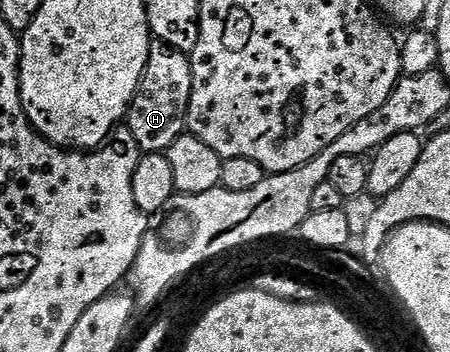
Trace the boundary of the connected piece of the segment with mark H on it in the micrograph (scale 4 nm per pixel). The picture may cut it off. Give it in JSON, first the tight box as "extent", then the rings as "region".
{"extent":[126,42,192,153],"region":[[[153,42],[140,90],[128,106],[126,129],[144,153],[164,153],[185,134],[192,92],[192,61],[174,45]]]}

